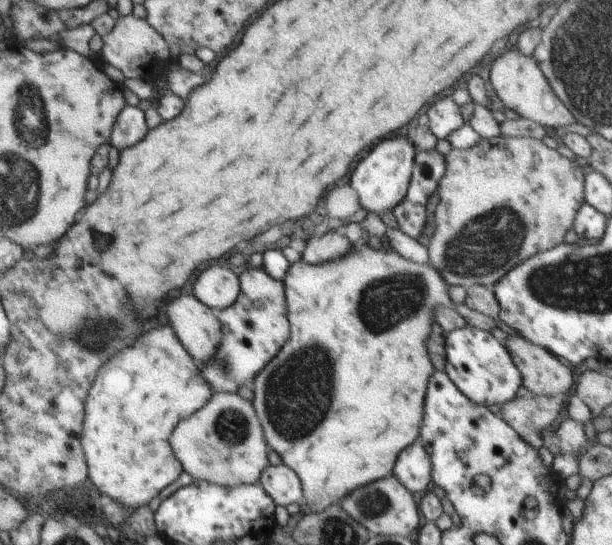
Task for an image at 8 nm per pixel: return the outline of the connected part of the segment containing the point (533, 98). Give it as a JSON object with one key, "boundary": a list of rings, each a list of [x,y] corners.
{"boundary":[[[516,46],[508,50],[490,64],[490,74],[488,74],[490,82],[505,104],[505,108],[509,114],[522,116],[528,120],[537,122],[543,127],[547,127],[549,131],[564,126],[572,126],[576,124],[574,115],[571,113],[569,105],[565,105],[554,94],[552,87],[546,80],[544,73],[541,71],[539,64],[534,60],[533,55],[522,54]]]}

